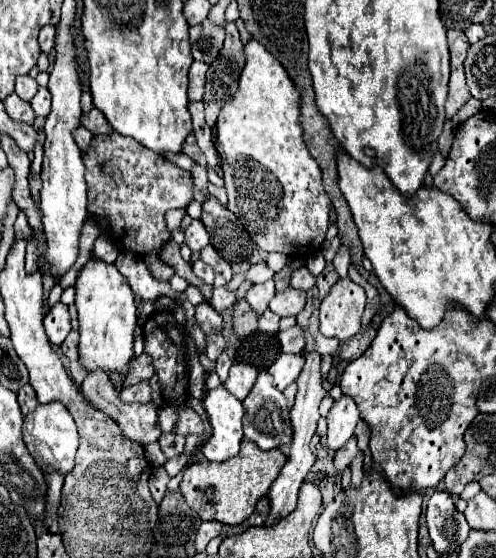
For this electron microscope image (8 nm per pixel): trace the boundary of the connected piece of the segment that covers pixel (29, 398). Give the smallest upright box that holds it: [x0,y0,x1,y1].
[19,383,39,415]

